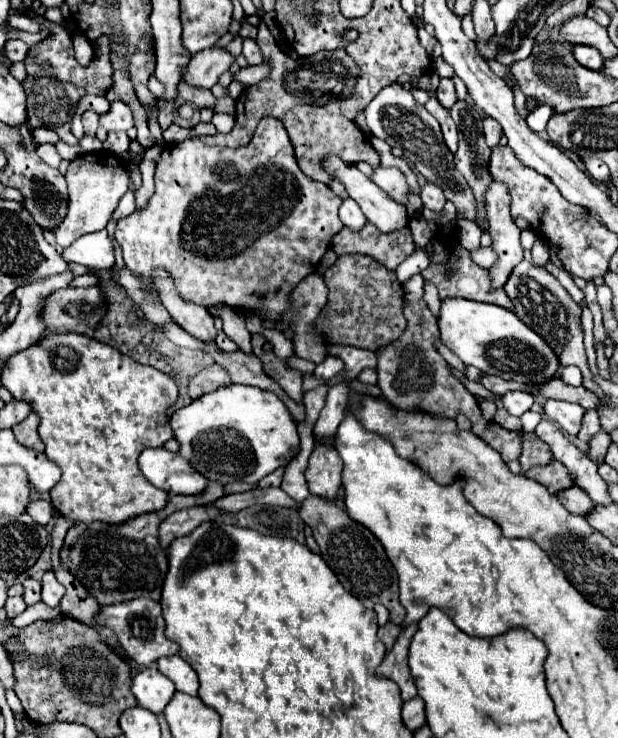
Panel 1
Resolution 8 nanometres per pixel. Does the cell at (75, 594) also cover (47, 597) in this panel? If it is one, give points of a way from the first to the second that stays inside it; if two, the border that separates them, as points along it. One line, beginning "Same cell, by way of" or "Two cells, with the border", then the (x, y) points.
Two cells, with the border (55, 570), (56, 579), (65, 587), (65, 595), (64, 597), (62, 597), (59, 606)

